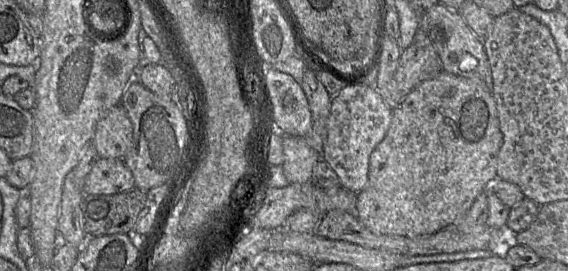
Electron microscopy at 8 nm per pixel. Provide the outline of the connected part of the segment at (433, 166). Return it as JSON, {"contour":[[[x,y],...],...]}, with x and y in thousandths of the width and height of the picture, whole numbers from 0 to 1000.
{"contour":[[[775,266],[766,288],[741,303],[704,380],[690,402],[687,469],[674,517],[658,546],[650,583],[648,675],[629,712],[625,797],[653,856],[664,867],[748,875],[762,867],[799,823],[806,823],[826,779],[838,727],[857,701],[875,657],[877,572],[886,531],[871,365],[847,284],[815,284]]]}

